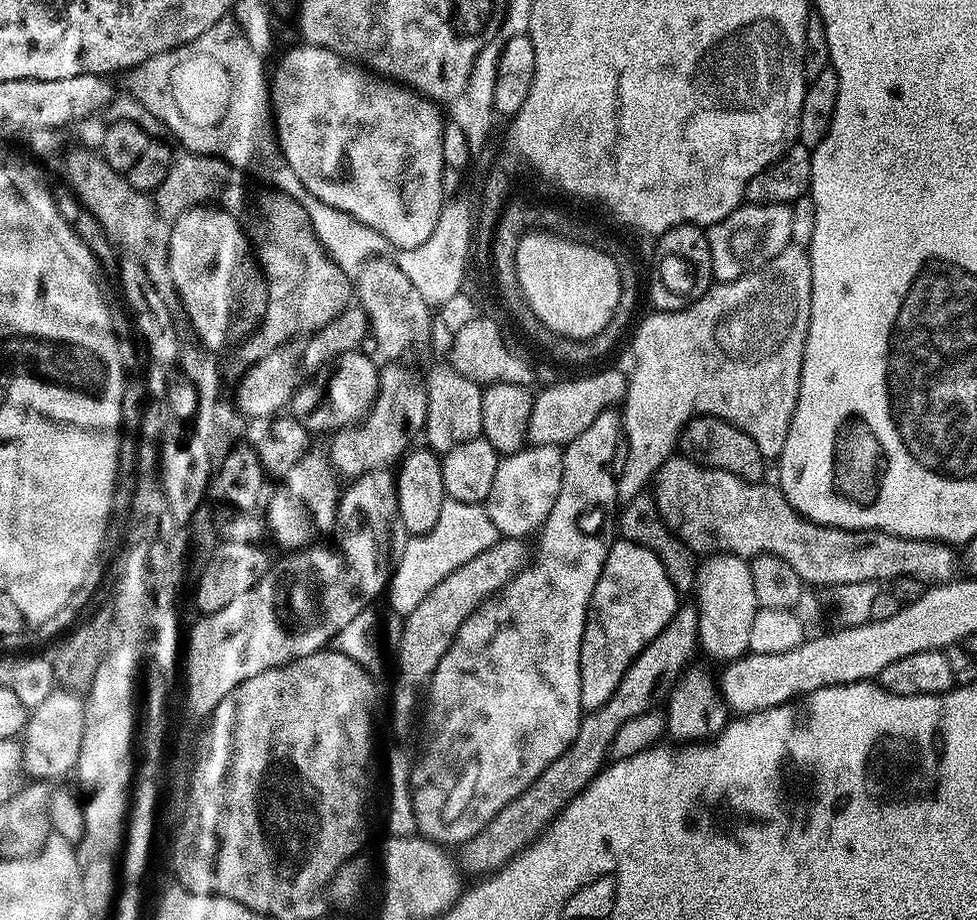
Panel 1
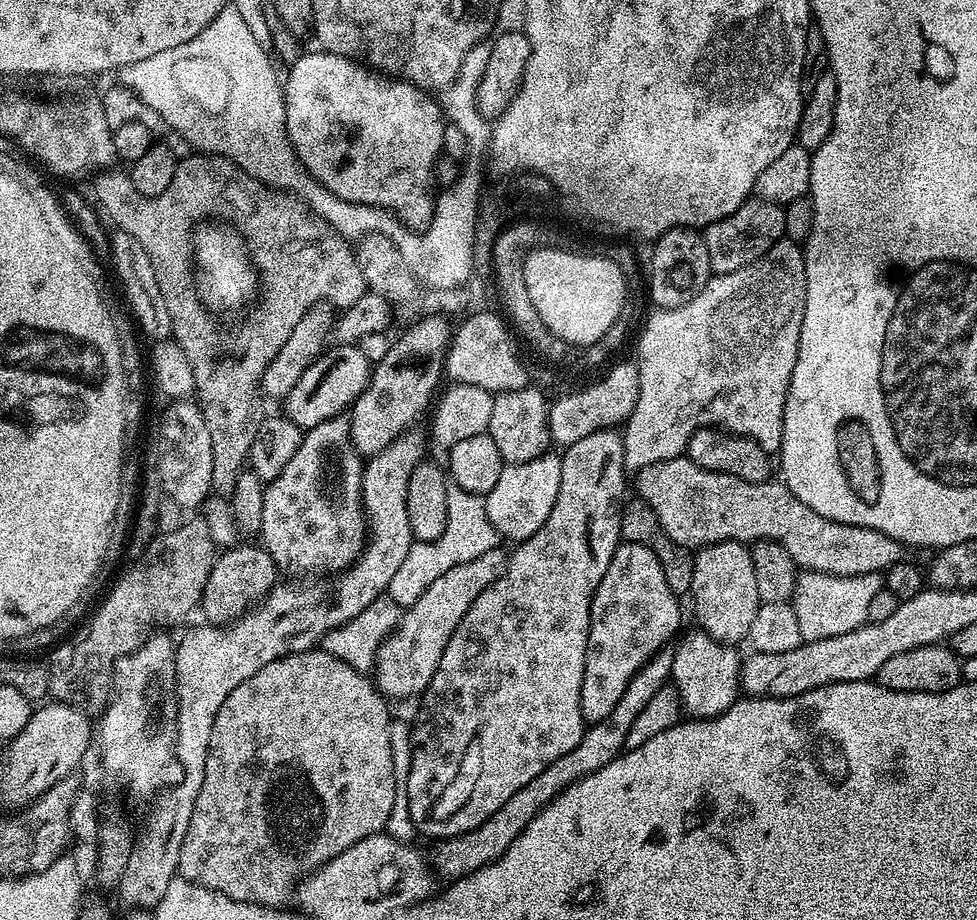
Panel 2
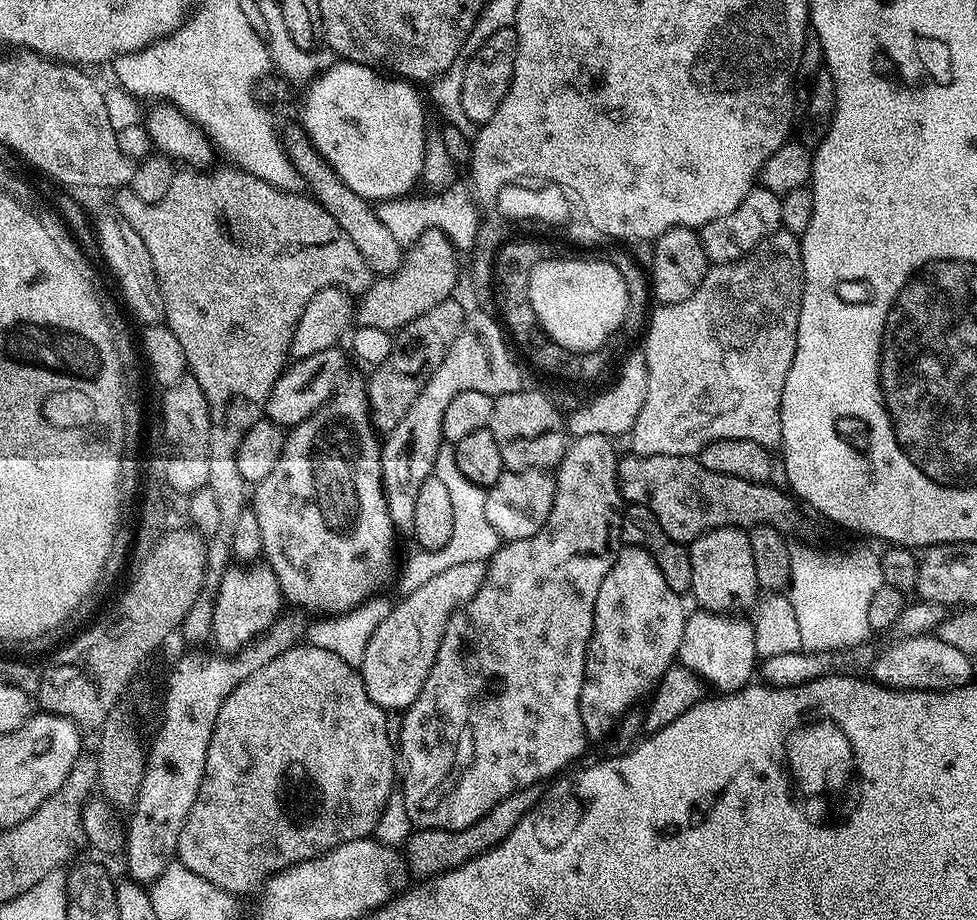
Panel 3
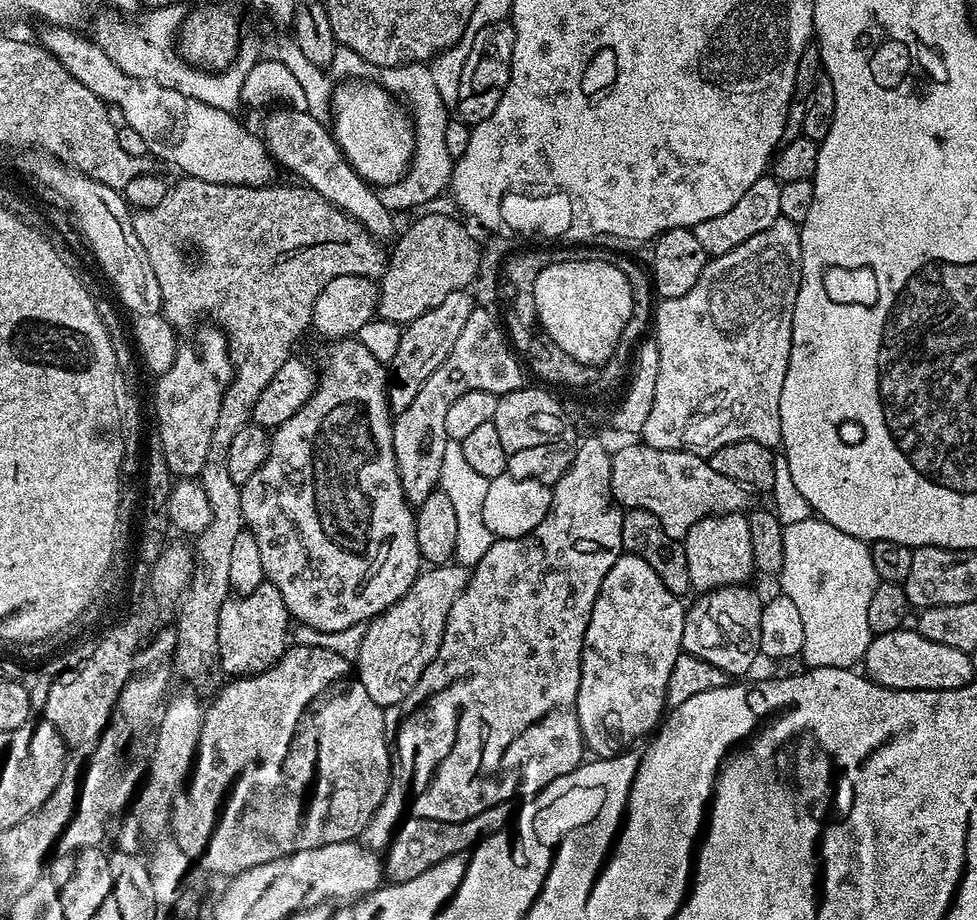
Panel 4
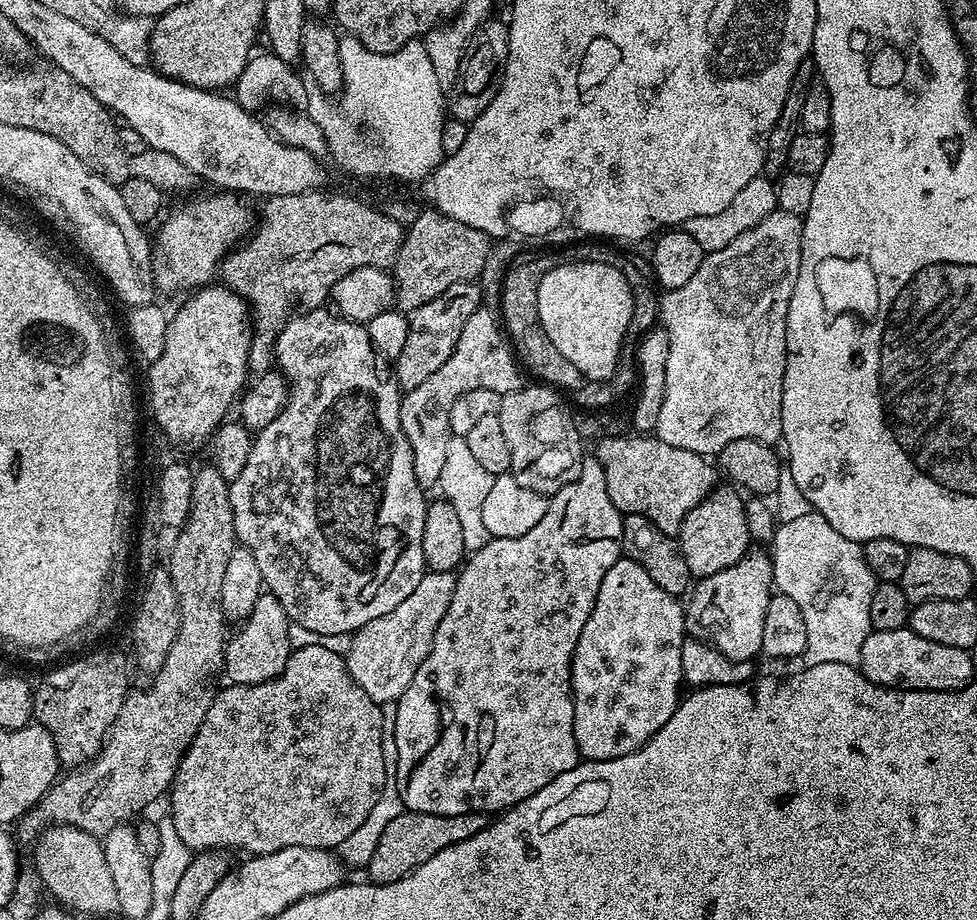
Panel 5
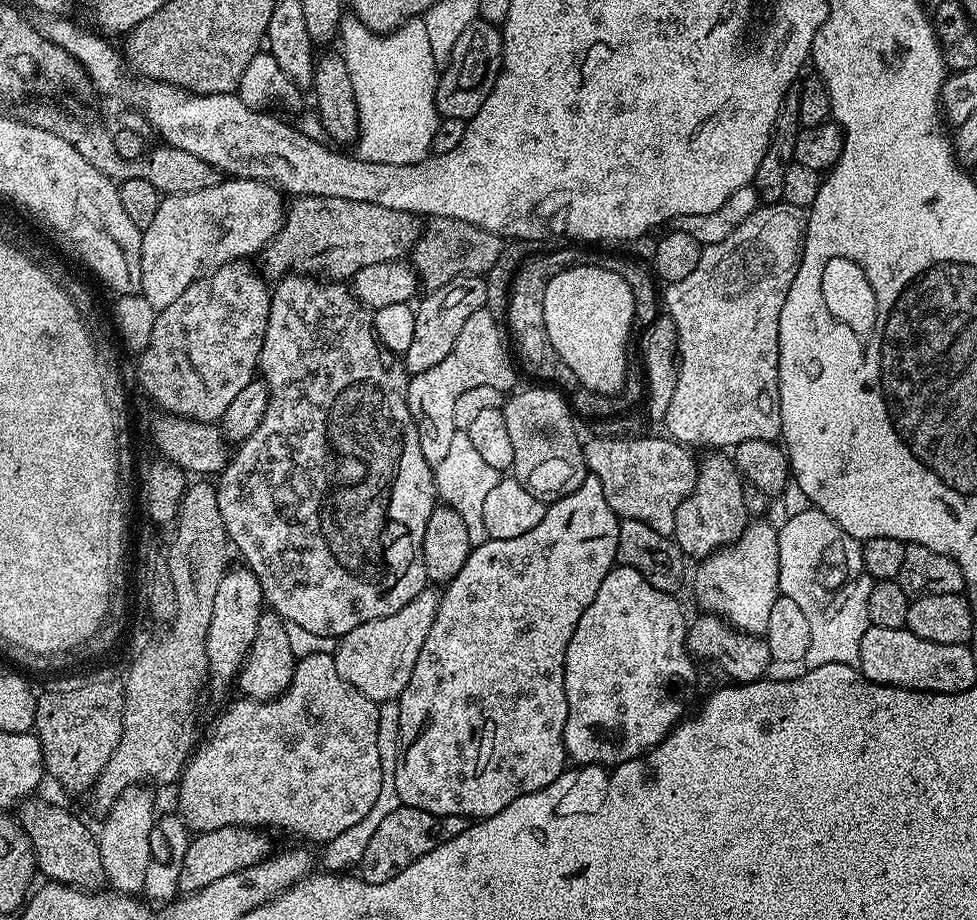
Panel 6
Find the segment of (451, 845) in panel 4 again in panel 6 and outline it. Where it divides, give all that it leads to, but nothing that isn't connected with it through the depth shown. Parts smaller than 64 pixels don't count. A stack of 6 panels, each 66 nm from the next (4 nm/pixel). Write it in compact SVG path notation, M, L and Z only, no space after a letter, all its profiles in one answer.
M399 807L394 814L378 825L378 831L372 835L366 850L362 853L362 862L358 866L359 879L371 884L390 882L394 874L402 874L410 862L418 862L422 854L430 854L434 846L442 846L442 842L450 842L450 838L458 838L462 830L466 830L469 821L463 816L435 816L426 810Z

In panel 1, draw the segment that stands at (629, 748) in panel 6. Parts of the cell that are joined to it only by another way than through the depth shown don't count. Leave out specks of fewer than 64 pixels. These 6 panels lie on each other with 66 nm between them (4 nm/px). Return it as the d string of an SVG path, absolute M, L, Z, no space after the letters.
M623 538L617 541L609 547L598 586L594 586L582 634L580 706L584 712L606 703L636 655L666 627L678 607L676 587L666 578L666 570L654 553Z

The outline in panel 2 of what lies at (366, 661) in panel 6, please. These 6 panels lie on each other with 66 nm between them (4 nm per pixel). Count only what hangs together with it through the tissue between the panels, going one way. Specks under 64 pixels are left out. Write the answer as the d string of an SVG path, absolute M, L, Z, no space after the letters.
M491 548L486 554L478 554L478 558L470 558L470 562L462 562L462 566L446 570L446 574L426 586L418 602L403 609L399 626L384 639L376 655L374 683L385 697L393 701L408 700L427 690L434 670L438 670L438 662L442 662L442 650L446 650L446 642L450 642L458 622L462 622L474 598L504 573L508 556L502 548Z

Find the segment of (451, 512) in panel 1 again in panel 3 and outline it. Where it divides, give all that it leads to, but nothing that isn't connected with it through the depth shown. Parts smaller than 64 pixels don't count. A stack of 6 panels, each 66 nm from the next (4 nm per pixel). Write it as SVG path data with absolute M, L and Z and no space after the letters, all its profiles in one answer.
M447 442L441 443L434 475L450 493L450 503L454 509L454 530L450 533L450 542L446 546L442 546L442 550L413 551L414 554L405 562L404 569L401 572L399 569L398 572L401 593L404 594L418 590L418 586L430 582L430 578L442 574L442 570L450 570L450 566L458 566L462 562L491 560L492 555L499 550L502 543L498 530L494 530L494 526L490 526L490 522L486 518L488 493L474 482L470 482L470 478L466 478L466 474L462 474L462 470L458 470L456 450L453 445Z

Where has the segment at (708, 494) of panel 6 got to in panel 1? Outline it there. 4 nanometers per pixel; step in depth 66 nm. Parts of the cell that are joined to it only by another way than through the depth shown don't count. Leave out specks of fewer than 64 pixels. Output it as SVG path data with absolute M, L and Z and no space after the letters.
M728 552L712 554L699 565L694 589L694 603L698 610L698 648L712 660L731 662L739 656L746 656L750 646L750 626L754 623L754 614L758 607L754 598L754 578L750 578L751 563L745 557L731 556Z

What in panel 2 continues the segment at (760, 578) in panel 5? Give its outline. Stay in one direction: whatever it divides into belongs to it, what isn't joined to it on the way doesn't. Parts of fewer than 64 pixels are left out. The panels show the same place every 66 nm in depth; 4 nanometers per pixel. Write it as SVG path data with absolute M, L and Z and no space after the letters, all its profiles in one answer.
M702 630L696 632L685 631L679 637L680 645L672 652L672 675L671 683L675 684L680 695L680 706L683 715L688 718L698 720L710 720L712 717L722 714L738 699L740 687L740 666L742 663L741 653L736 653L737 649L730 644L723 644L707 636Z

